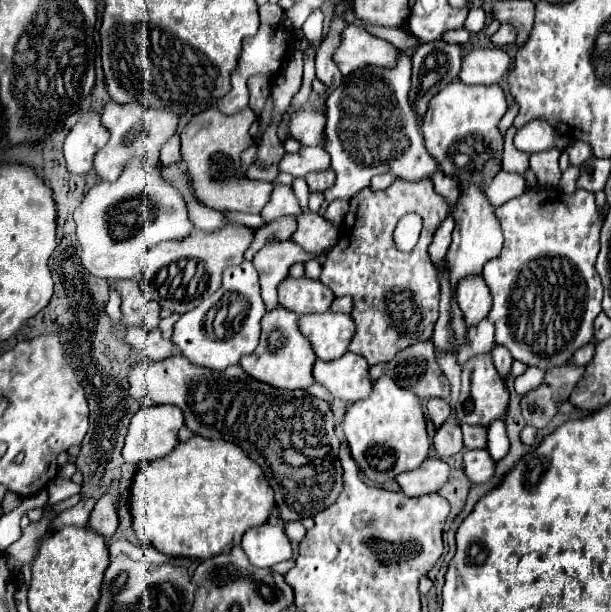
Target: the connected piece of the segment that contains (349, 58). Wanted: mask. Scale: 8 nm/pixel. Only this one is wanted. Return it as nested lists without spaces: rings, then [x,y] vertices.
[[[346,26],[342,34],[342,44],[334,54],[334,60],[344,76],[358,68],[376,66],[376,68],[394,68],[398,64],[400,50],[394,48],[390,42],[364,32],[358,26]]]

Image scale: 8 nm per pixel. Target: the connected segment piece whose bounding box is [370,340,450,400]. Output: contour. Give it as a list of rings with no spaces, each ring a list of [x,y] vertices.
[[[430,340],[416,342],[416,344],[408,346],[406,350],[398,352],[386,364],[370,366],[370,378],[378,380],[380,376],[390,376],[396,384],[400,384],[402,388],[414,392],[422,400],[426,400],[426,398],[444,398],[444,400],[448,400],[450,398],[450,382],[444,376],[444,372],[438,368],[436,360],[434,360],[434,344],[430,344]]]

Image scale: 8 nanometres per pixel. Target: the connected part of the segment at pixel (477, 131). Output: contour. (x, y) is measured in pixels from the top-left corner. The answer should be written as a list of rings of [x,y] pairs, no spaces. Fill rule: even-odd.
[[[454,80],[444,90],[440,90],[428,104],[428,112],[422,118],[422,134],[426,140],[428,152],[436,158],[440,170],[446,176],[458,178],[460,182],[472,182],[476,186],[482,186],[490,182],[500,170],[502,170],[502,152],[504,152],[504,132],[500,132],[498,122],[508,110],[508,102],[504,96],[504,90],[498,84],[492,86],[468,86],[460,80]]]

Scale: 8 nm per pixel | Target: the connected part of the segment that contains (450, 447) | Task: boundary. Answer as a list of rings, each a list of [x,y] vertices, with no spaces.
[[[448,418],[438,430],[436,430],[436,436],[432,440],[432,446],[436,450],[436,454],[440,458],[446,458],[446,456],[454,456],[456,452],[462,452],[464,450],[464,444],[462,444],[462,430],[460,430],[460,424],[454,420],[454,418]]]

